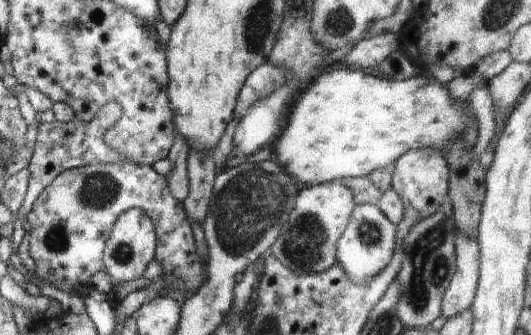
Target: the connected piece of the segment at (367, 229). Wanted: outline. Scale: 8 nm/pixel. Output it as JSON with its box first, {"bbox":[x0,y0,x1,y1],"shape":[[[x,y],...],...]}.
{"bbox":[336,205,396,284],"shape":[[[357,205],[336,247],[337,262],[347,272],[349,280],[355,284],[363,284],[386,268],[393,257],[396,235],[395,224],[383,215],[376,205]]]}

